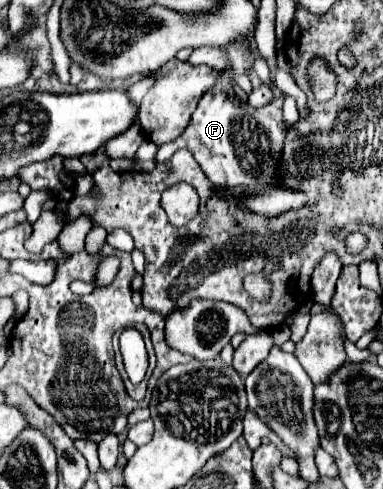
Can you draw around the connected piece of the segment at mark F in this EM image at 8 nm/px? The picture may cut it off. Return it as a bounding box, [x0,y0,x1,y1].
[156,44,308,218]

